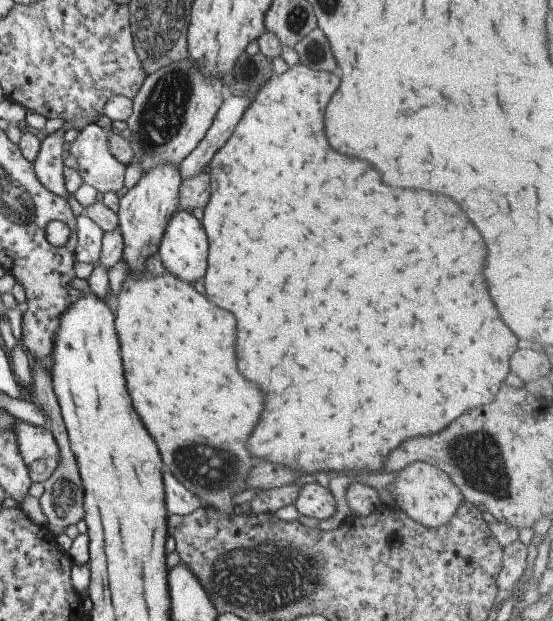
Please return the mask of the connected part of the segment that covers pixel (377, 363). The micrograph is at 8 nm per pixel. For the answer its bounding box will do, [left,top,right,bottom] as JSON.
[200,63,517,475]

